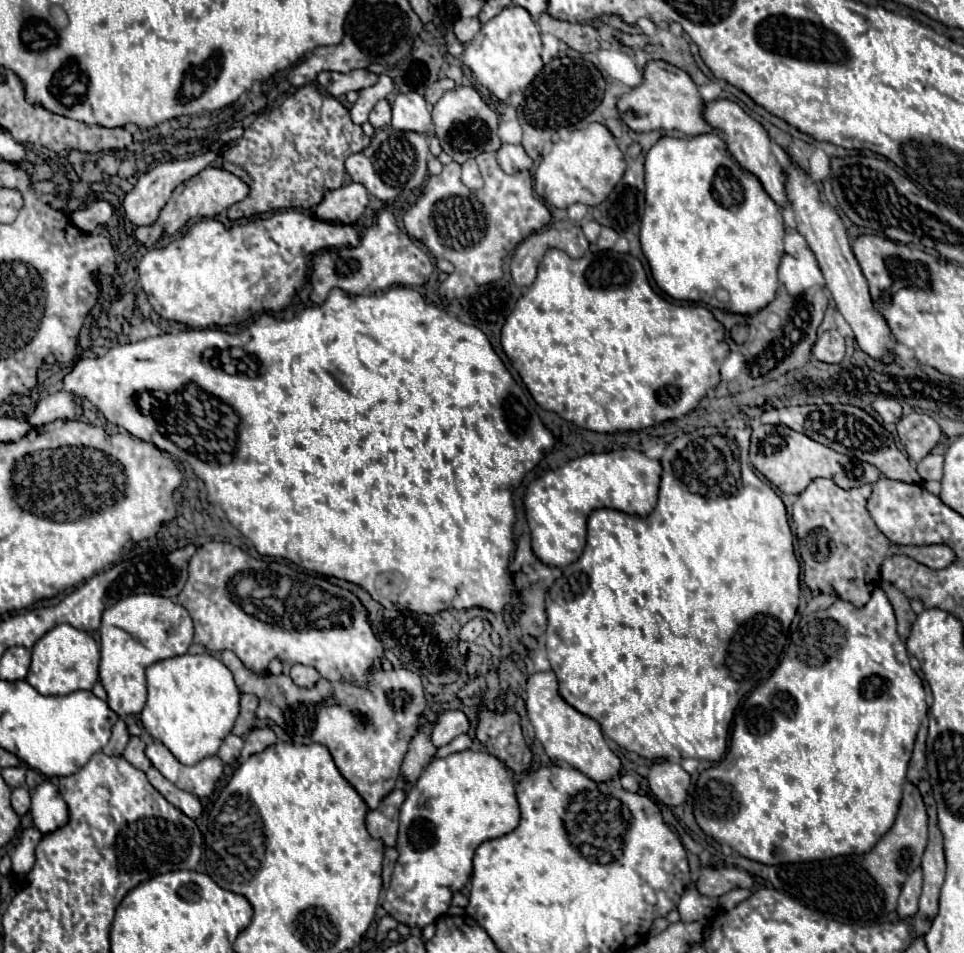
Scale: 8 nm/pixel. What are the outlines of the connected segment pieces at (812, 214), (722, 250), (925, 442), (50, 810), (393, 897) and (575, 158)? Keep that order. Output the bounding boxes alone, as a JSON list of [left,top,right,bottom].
[[787,167,897,365],[639,133,785,315],[897,413,941,463],[31,781,67,833],[383,751,519,929],[535,123,625,209]]

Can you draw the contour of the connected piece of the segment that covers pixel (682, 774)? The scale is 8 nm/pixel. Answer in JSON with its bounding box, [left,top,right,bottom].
[649,761,691,805]

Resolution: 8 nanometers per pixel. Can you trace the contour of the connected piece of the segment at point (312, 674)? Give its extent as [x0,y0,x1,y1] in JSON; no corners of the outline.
[291,665,319,687]

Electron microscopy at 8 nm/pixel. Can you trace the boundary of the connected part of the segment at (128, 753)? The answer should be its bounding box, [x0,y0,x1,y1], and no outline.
[123,737,151,771]

